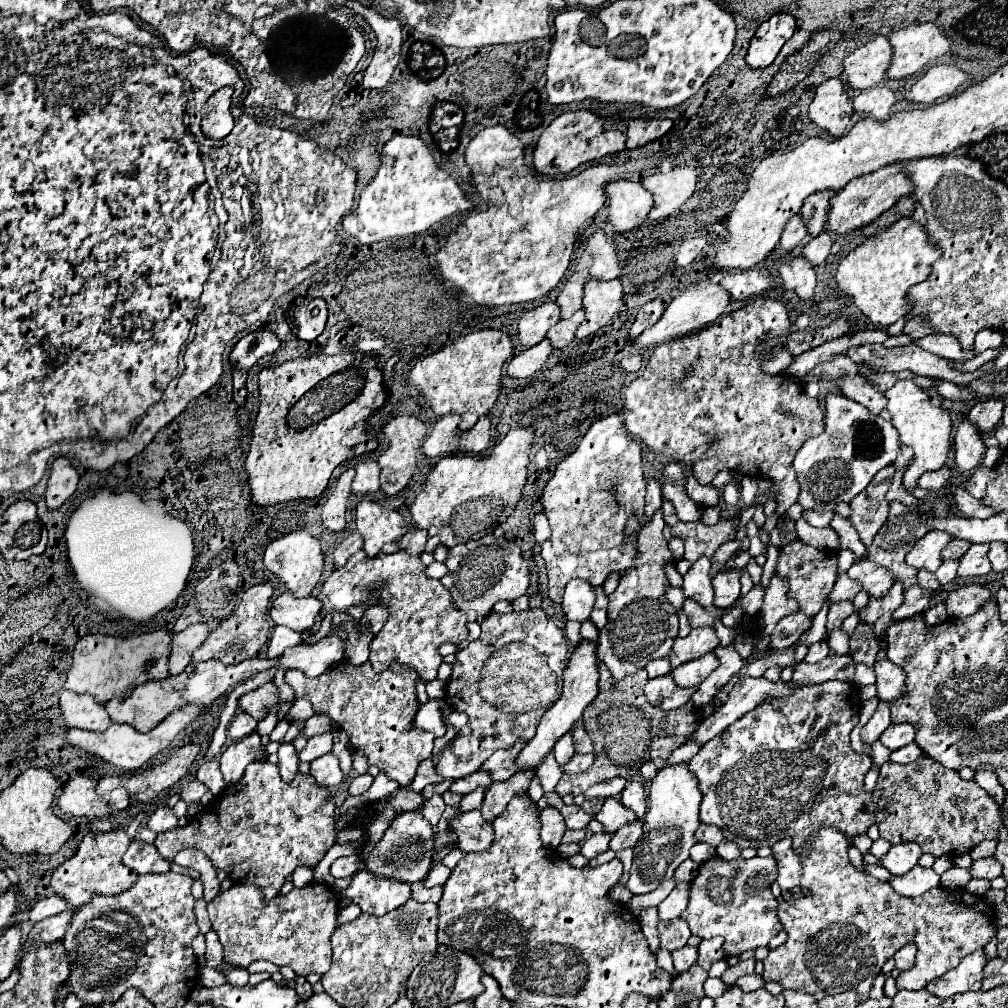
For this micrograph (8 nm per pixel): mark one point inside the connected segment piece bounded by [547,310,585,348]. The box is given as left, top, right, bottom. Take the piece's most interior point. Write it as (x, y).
(561, 334)

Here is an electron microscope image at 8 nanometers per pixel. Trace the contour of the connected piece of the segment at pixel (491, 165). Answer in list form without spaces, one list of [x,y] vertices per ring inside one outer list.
[[[491,126],[481,130],[471,138],[465,150],[465,164],[471,168],[471,184],[475,186],[483,208],[475,208],[471,216],[459,224],[447,242],[435,254],[435,266],[439,278],[453,278],[453,288],[465,290],[479,306],[503,306],[503,304],[523,304],[541,300],[547,296],[563,278],[569,258],[573,252],[575,236],[579,226],[593,218],[605,202],[605,184],[619,180],[631,170],[653,170],[665,158],[665,154],[655,154],[651,158],[627,160],[625,166],[591,166],[575,176],[565,178],[543,178],[523,160],[523,144],[505,128]]]

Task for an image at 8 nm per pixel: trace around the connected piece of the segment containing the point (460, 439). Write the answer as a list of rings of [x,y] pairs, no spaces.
[[[449,414],[437,420],[435,428],[425,436],[423,454],[431,458],[447,456],[447,454],[481,454],[489,446],[489,418],[481,416],[479,422],[469,432],[459,432],[457,414]]]

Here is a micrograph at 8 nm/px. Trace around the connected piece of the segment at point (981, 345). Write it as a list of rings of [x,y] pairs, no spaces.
[[[981,330],[975,336],[975,348],[973,352],[979,356],[981,352],[989,350],[989,348],[999,348],[1003,344],[1003,334],[997,330]]]

